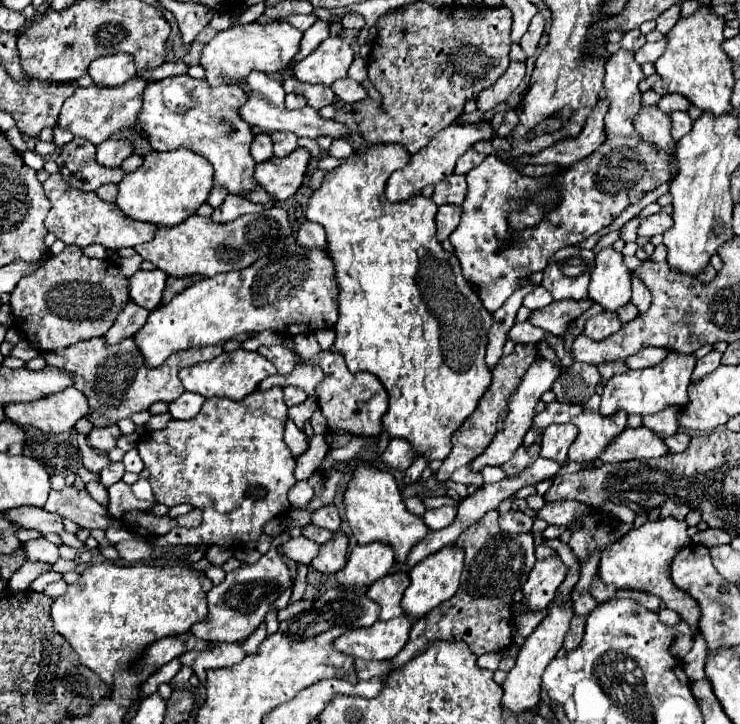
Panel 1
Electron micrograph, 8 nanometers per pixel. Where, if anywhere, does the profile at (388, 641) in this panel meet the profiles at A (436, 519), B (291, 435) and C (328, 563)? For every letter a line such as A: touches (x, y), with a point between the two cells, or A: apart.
A: apart
B: apart
C: apart

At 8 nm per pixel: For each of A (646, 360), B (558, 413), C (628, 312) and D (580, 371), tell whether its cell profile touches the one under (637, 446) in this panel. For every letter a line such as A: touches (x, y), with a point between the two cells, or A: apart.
A: apart
B: apart
C: apart
D: apart

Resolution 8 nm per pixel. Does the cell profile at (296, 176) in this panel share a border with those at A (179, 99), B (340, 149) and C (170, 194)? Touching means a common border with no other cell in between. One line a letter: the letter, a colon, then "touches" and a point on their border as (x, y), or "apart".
A: touches (255, 177)
B: apart
C: apart

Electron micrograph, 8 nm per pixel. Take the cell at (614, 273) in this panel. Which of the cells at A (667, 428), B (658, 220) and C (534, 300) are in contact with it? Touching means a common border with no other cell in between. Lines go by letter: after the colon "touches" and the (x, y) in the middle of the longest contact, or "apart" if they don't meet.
A: apart
B: apart
C: apart

